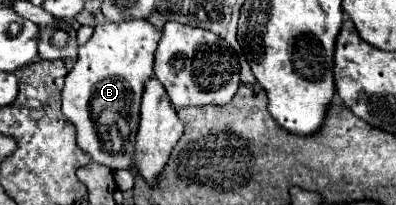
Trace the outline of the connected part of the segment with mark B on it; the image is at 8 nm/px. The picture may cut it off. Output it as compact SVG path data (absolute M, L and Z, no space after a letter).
M122 20L122 22L104 22L94 28L92 38L80 46L76 64L66 76L62 88L62 112L76 126L76 142L86 150L94 162L108 166L110 170L130 168L134 154L134 136L140 122L140 100L144 94L146 82L152 78L152 62L158 48L162 32L148 20Z

